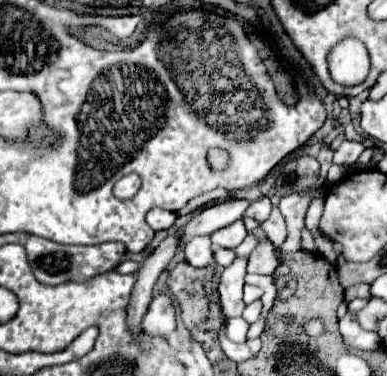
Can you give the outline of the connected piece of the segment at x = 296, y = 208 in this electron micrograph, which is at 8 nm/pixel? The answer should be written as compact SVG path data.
M291 194L281 198L279 206L281 214L287 220L289 226L288 240L281 246L281 251L296 252L301 250L301 230L305 226L305 212L309 208L309 196L307 194Z

